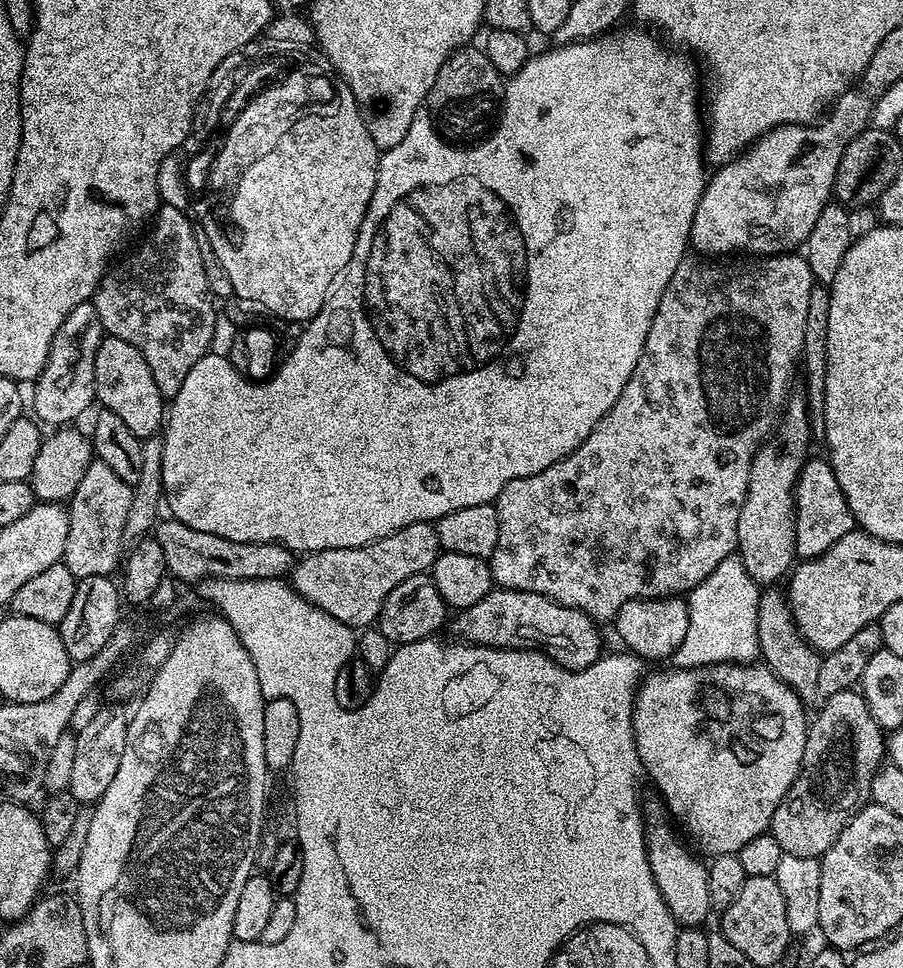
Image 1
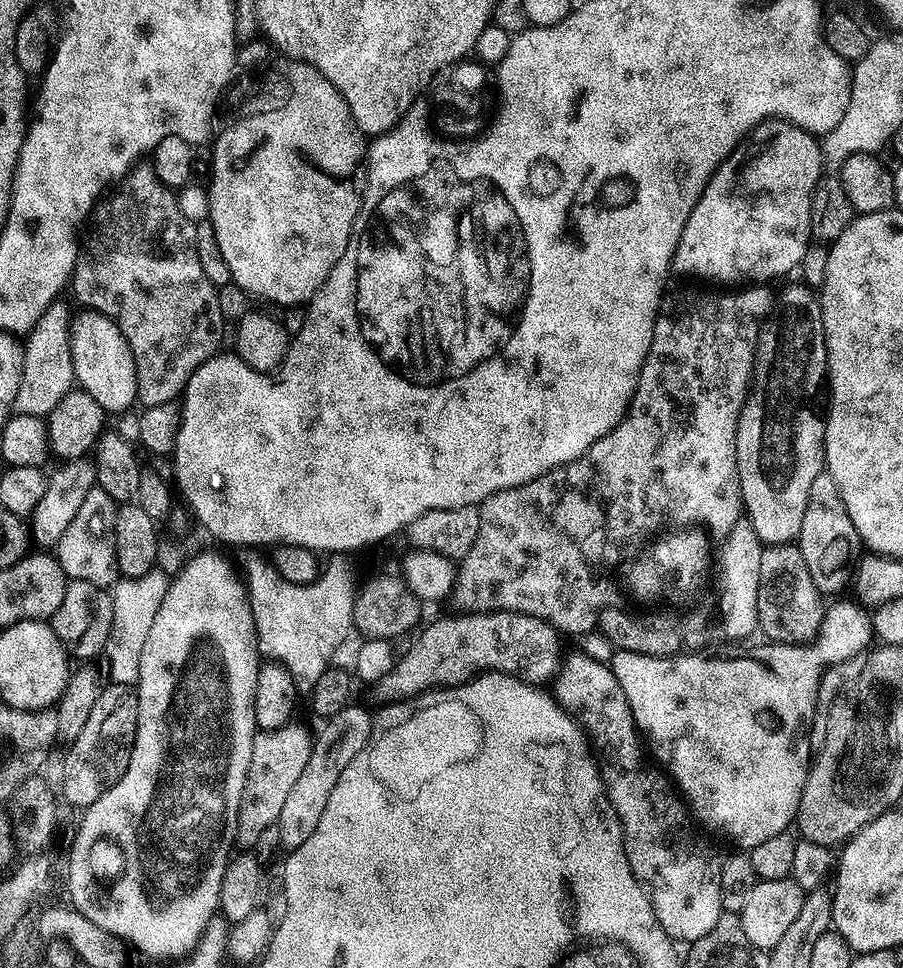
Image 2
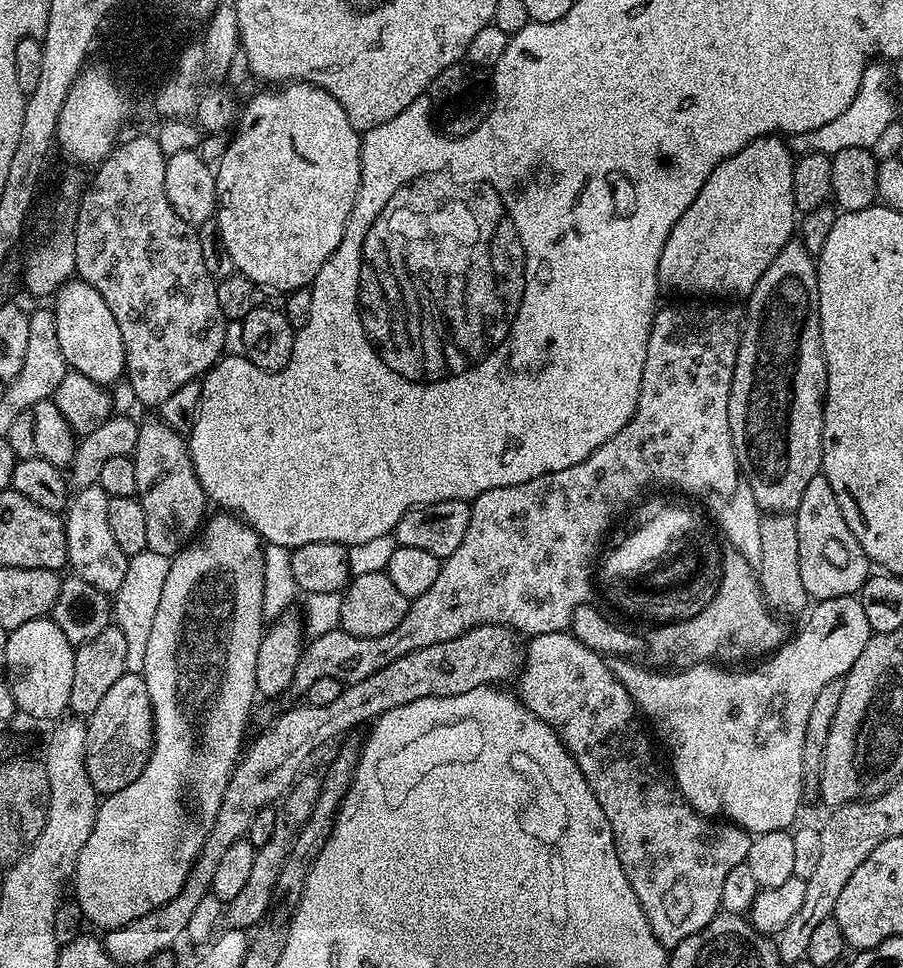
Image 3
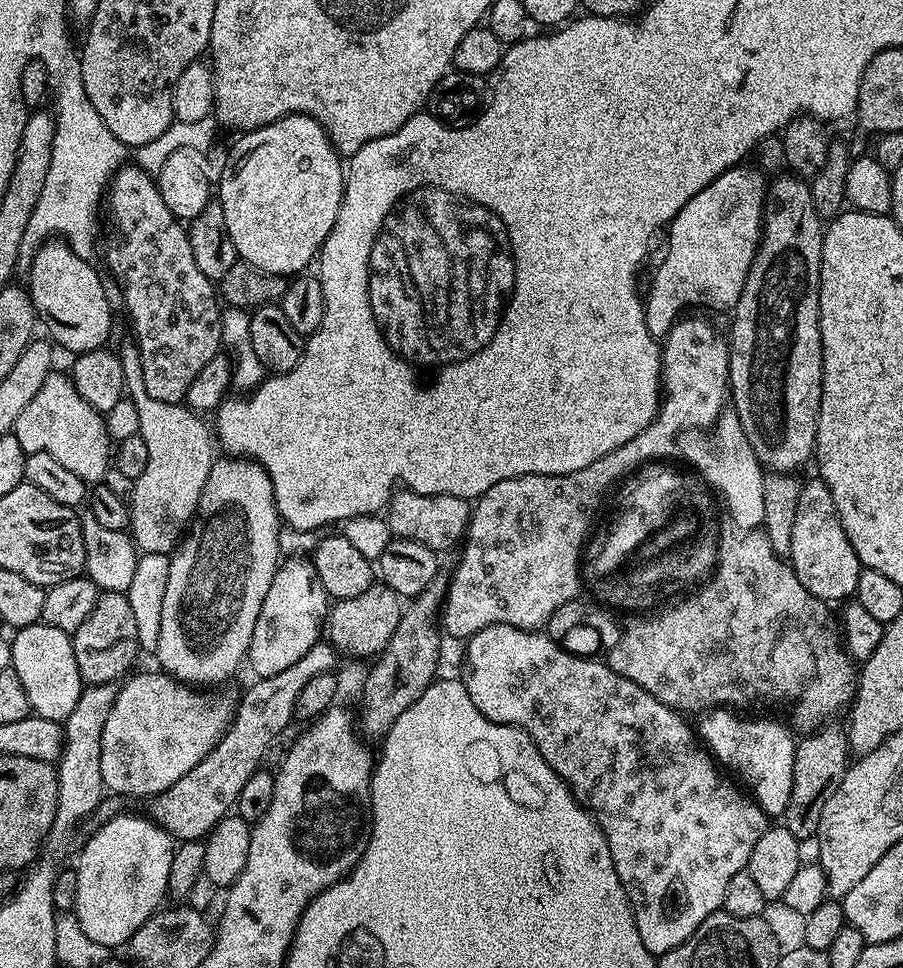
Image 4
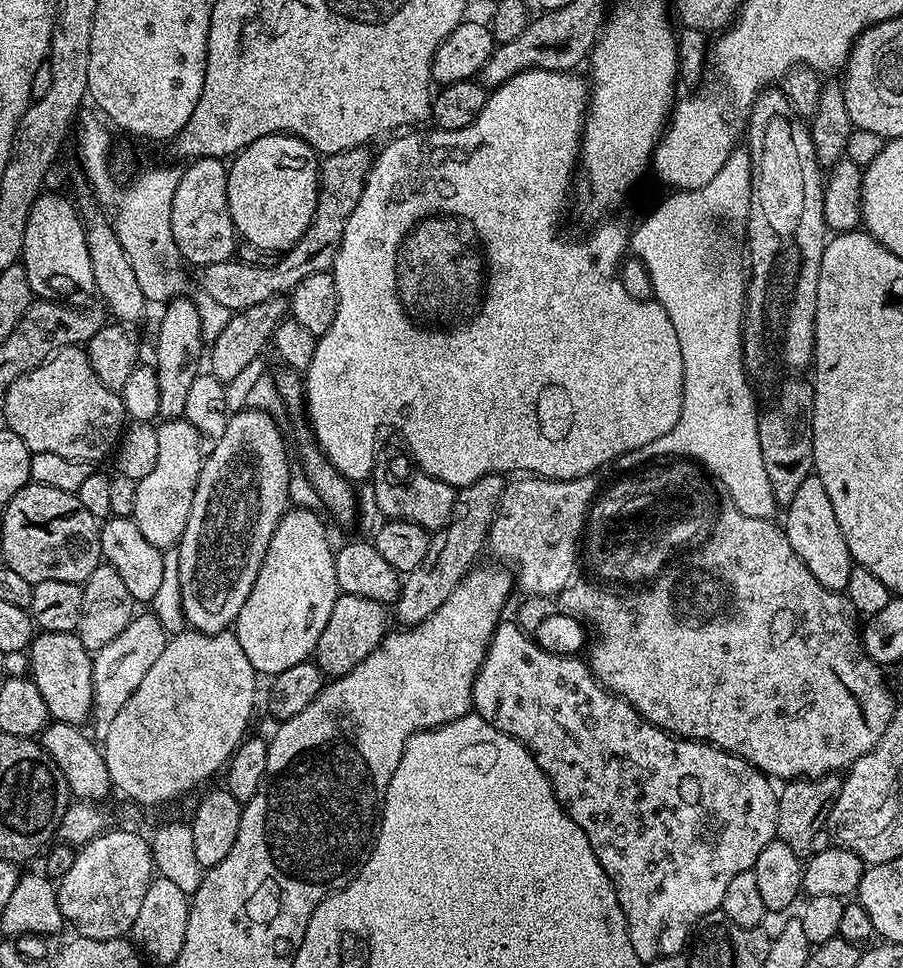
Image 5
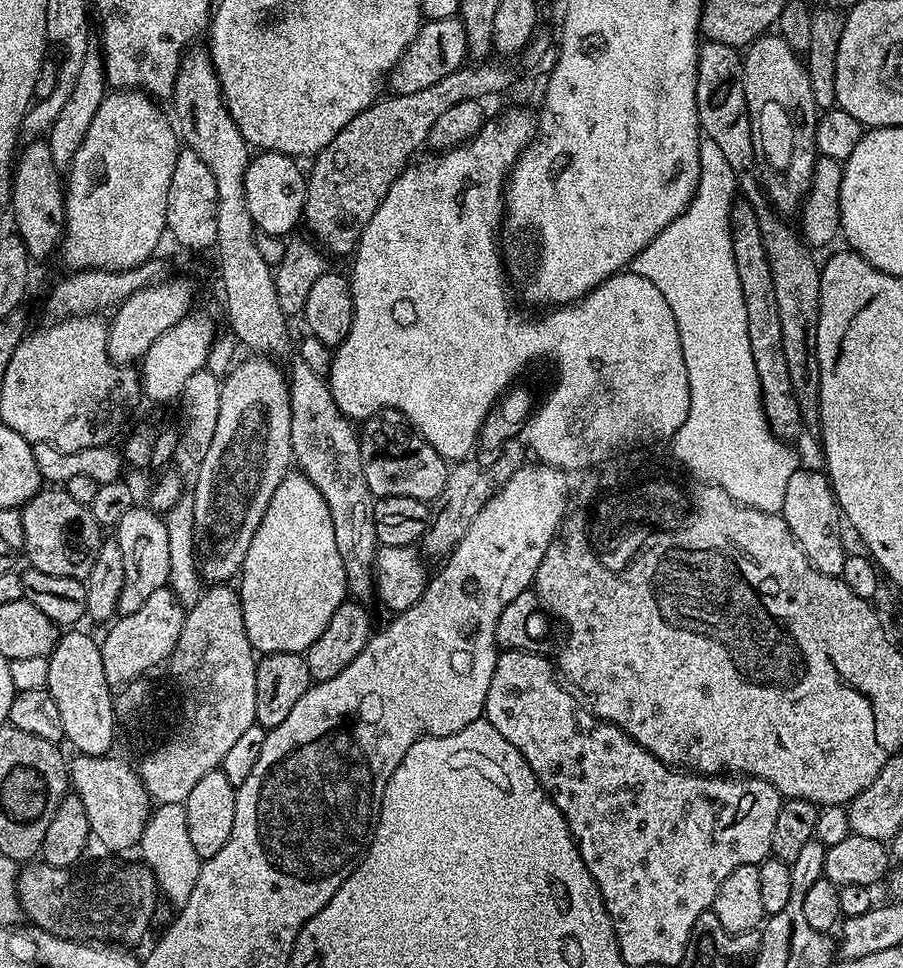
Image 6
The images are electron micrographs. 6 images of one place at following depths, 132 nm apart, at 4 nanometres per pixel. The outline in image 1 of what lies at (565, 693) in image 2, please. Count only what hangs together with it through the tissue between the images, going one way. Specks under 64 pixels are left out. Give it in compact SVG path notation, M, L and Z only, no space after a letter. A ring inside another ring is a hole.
M659 803L656 804L650 805L649 808L647 805L646 823L644 826L644 841L646 842L646 850L648 851L650 870L654 874L654 882L658 886L658 890L670 910L670 914L676 919L677 925L703 925L703 920L706 919L707 916L710 916L712 912L712 907L710 906L710 890L708 889L708 869L705 861L703 859L700 861L699 858L676 837L677 829L675 827L672 829L671 826L664 821L665 813L662 811L661 805Z

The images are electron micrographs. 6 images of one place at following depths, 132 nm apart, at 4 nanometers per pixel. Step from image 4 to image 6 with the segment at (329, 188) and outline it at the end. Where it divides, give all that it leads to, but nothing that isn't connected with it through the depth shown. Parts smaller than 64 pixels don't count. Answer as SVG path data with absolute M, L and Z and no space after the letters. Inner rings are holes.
M271 150L261 151L249 159L244 175L246 206L250 210L250 218L261 233L284 238L293 231L291 228L295 224L301 223L308 181L305 169L300 169L296 164L299 163L293 157Z

